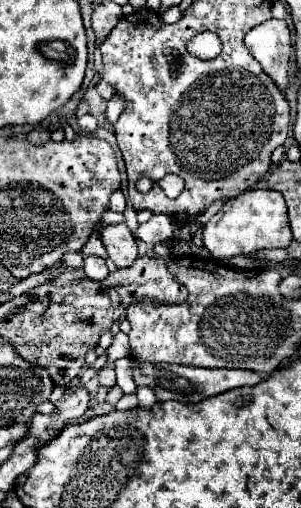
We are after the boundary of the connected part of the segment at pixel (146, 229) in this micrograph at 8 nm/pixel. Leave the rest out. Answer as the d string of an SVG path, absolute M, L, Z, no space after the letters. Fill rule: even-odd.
M153 215L147 223L139 225L135 231L133 231L133 237L135 239L141 239L149 245L157 245L157 243L167 243L169 249L171 249L171 255L173 253L173 219L167 217L167 215Z

